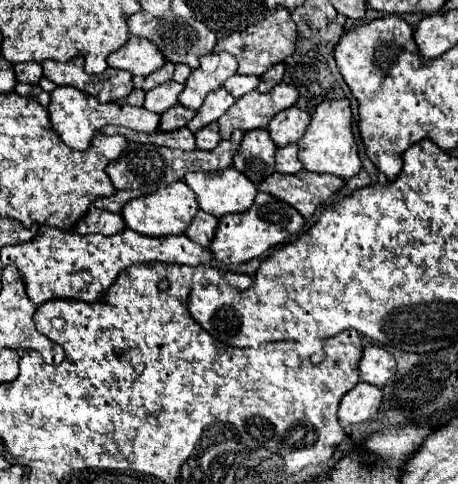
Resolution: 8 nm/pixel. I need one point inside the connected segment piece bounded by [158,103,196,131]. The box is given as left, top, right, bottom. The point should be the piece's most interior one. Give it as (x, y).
(177, 117)

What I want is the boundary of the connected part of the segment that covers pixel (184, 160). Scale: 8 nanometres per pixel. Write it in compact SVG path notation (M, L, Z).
M242 131L232 133L228 141L220 141L216 149L212 151L178 151L178 149L168 149L168 147L156 147L150 143L134 143L130 141L124 149L124 153L108 163L106 173L116 189L138 189L142 193L154 193L160 187L166 187L174 181L182 181L184 173L190 171L220 171L232 165L232 157L238 149L238 143L242 141Z

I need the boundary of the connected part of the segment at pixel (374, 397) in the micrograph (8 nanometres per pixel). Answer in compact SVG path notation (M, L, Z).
M360 381L342 397L338 419L344 423L364 423L376 415L380 401L382 389Z

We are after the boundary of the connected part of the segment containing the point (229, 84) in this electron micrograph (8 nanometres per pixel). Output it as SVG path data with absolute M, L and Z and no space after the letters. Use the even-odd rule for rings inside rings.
M232 75L226 83L224 83L224 89L234 97L234 99L240 99L242 95L246 95L248 91L254 91L258 85L258 77L254 75Z

